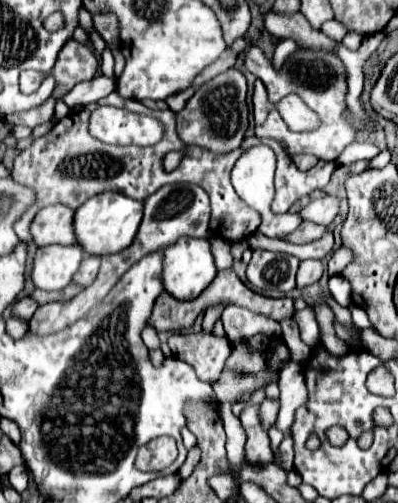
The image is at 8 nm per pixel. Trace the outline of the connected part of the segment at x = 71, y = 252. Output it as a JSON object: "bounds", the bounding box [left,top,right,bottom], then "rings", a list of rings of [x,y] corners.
{"bounds":[33,244,85,290],"rings":[[[81,244],[43,246],[33,260],[33,284],[41,290],[63,290],[79,270],[85,250]]]}

